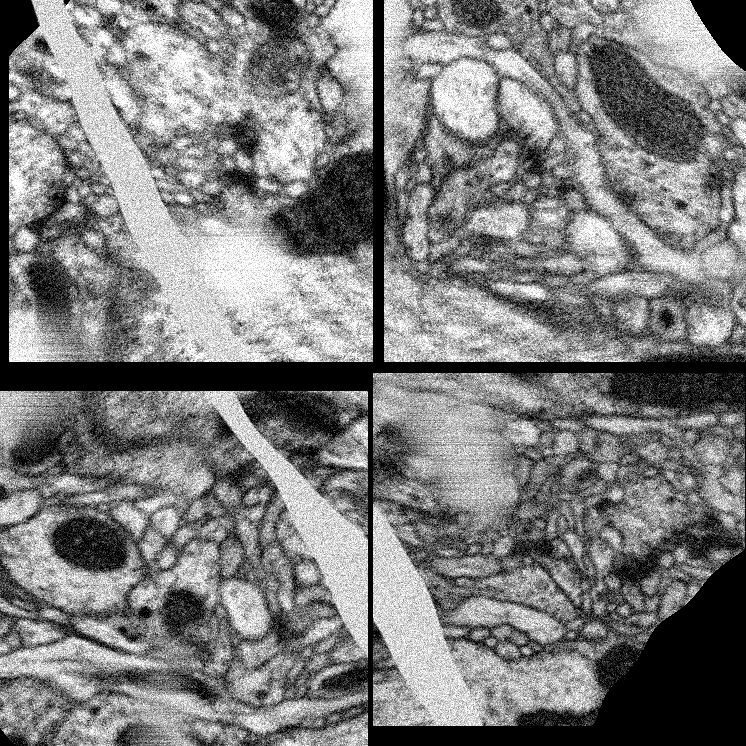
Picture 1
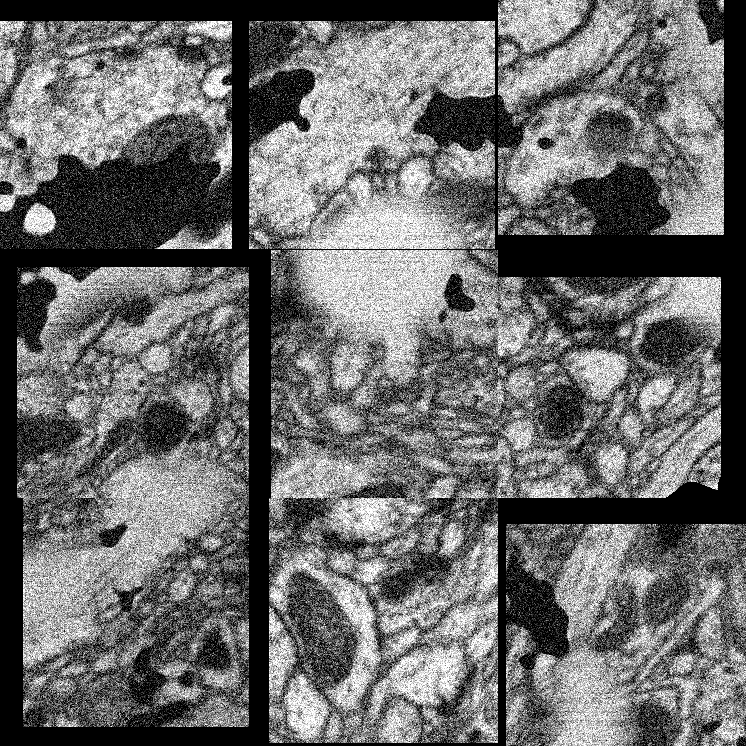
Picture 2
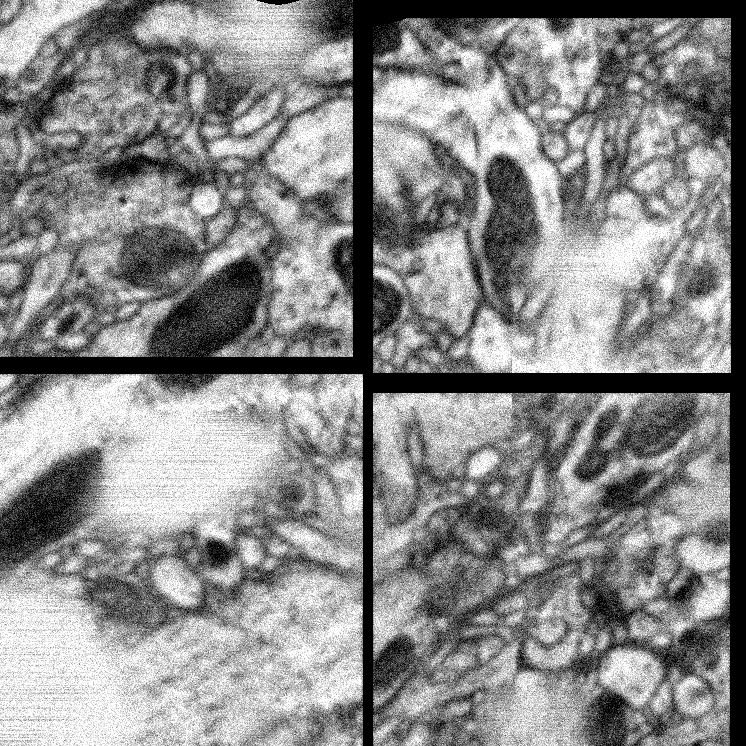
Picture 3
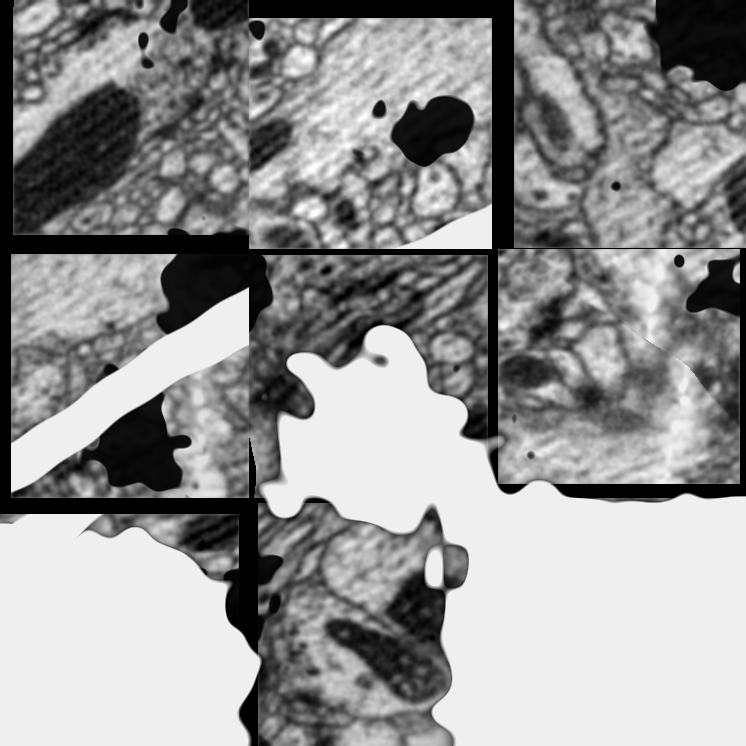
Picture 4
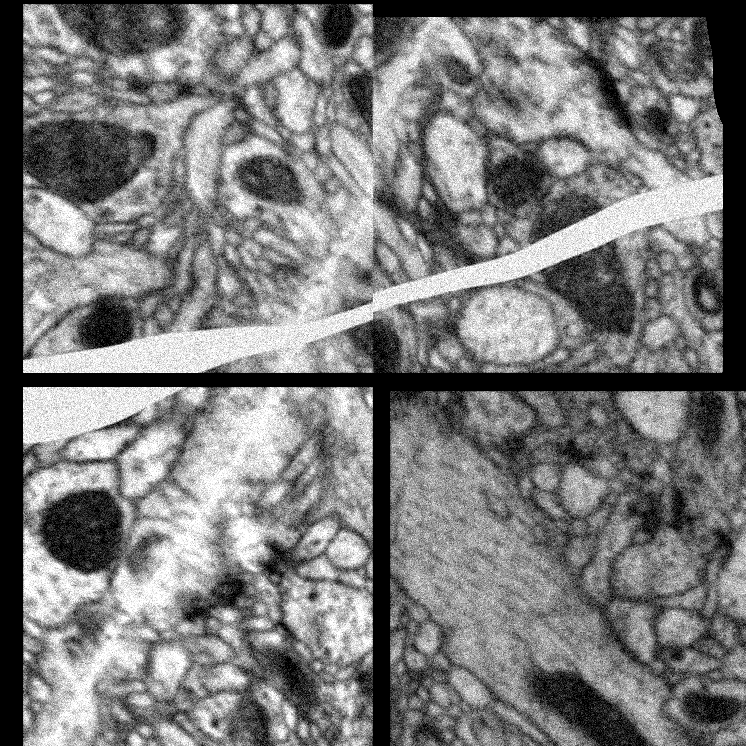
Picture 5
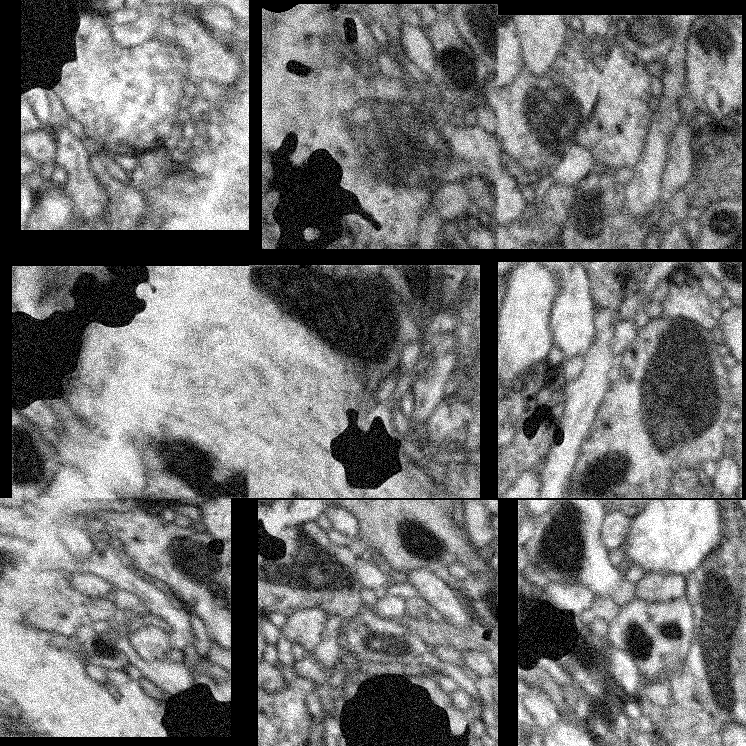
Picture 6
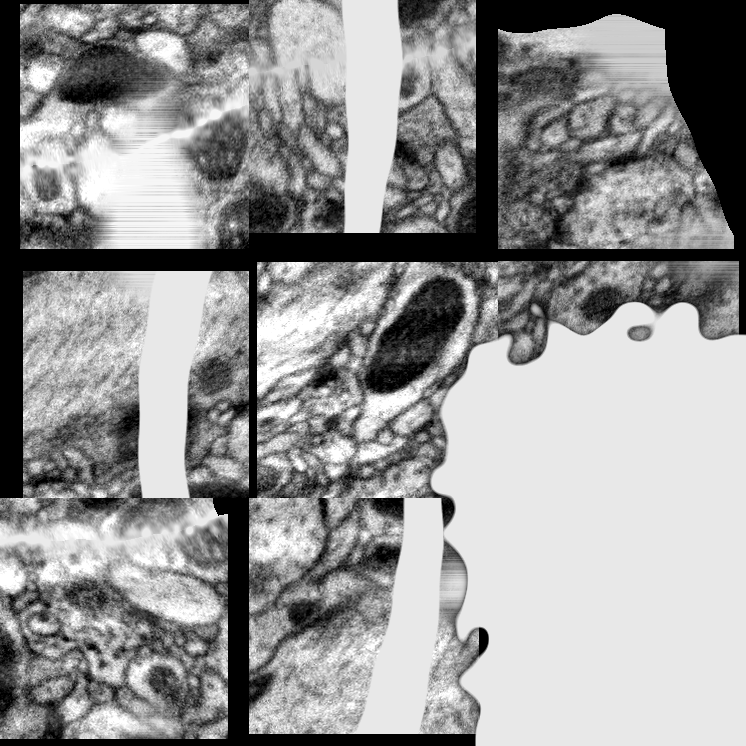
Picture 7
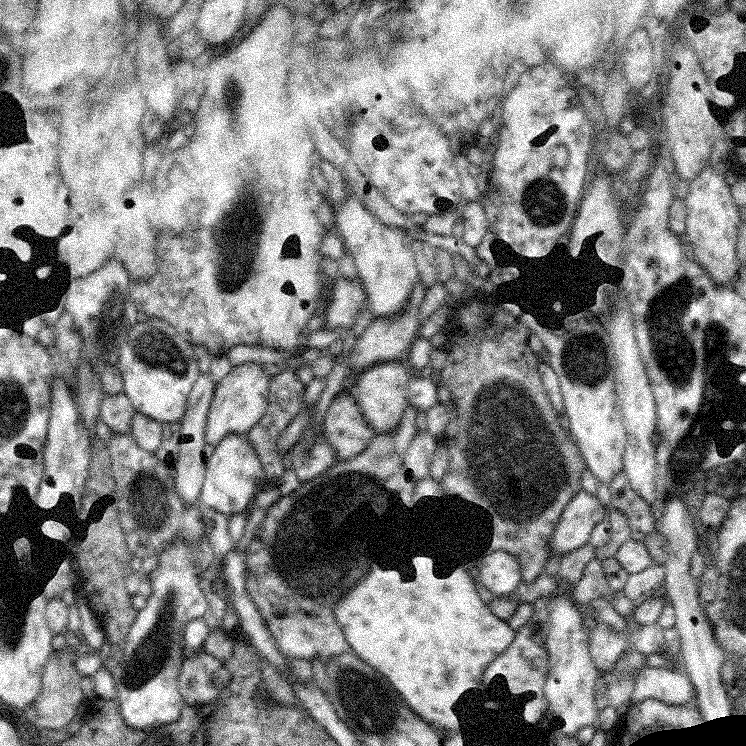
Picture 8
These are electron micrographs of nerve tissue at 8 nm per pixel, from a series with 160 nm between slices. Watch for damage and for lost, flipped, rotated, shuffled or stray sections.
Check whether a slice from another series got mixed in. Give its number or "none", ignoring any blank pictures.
8

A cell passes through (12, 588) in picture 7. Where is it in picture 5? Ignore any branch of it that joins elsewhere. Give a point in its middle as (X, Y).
(561, 157)

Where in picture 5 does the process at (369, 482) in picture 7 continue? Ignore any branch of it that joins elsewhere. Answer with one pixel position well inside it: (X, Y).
(337, 623)

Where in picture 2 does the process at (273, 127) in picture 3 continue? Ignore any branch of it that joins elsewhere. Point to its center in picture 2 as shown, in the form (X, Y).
(223, 27)

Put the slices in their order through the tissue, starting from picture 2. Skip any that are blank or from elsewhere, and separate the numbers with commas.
2, 3, 4, 5, 1, 6, 7

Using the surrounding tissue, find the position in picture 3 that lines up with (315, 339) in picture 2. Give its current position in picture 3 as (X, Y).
(320, 497)

